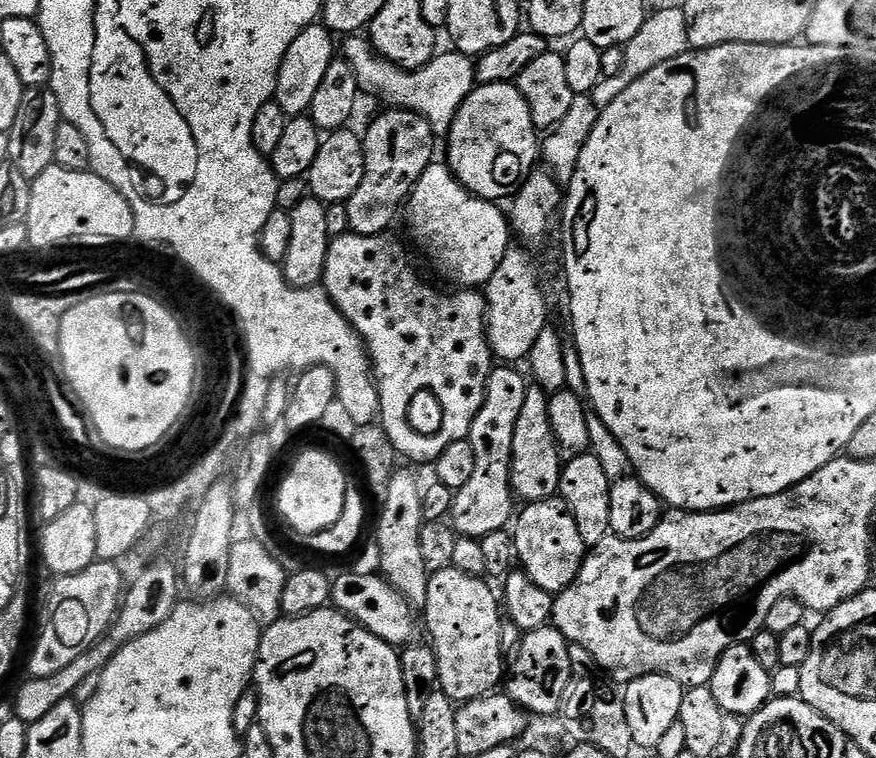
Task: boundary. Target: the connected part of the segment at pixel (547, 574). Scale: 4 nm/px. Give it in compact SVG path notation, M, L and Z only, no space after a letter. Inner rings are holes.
M559 498L529 504L523 510L525 512L521 516L519 513L514 520L516 558L519 567L531 580L538 582L542 590L553 594L565 592L575 582L586 555L582 534L578 534L574 518L568 512L564 501Z

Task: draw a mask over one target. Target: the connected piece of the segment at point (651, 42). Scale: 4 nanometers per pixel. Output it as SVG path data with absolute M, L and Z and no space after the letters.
M683 7L676 8L660 8L656 13L649 15L644 21L642 30L638 30L638 34L634 34L634 38L630 38L630 42L624 45L620 60L620 69L616 73L605 75L598 86L594 86L594 90L590 93L594 106L604 109L610 106L610 102L614 102L614 98L618 98L618 94L622 94L622 90L626 90L634 82L638 82L638 78L642 78L642 74L650 74L650 70L654 70L654 66L662 66L662 62L670 62L670 58L678 58L683 52L689 51L688 31L686 30L686 14Z

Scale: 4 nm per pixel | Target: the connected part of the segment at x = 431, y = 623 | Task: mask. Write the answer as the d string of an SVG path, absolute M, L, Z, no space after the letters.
M445 566L431 573L428 578L426 606L422 609L422 624L428 627L427 639L432 645L438 662L438 678L440 691L445 692L453 702L478 700L483 696L495 693L501 687L506 676L506 656L500 649L500 616L502 620L502 604L492 593L487 579L470 574L462 574L462 570Z

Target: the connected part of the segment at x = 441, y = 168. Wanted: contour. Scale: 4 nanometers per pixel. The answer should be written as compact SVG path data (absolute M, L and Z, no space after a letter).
M433 162L422 178L418 178L416 188L406 201L406 216L408 224L412 227L412 236L416 244L432 259L432 264L448 280L453 280L456 286L464 290L476 290L487 285L494 270L502 262L510 247L510 220L507 215L500 213L501 205L491 200L478 198L456 181L456 176L444 162Z

